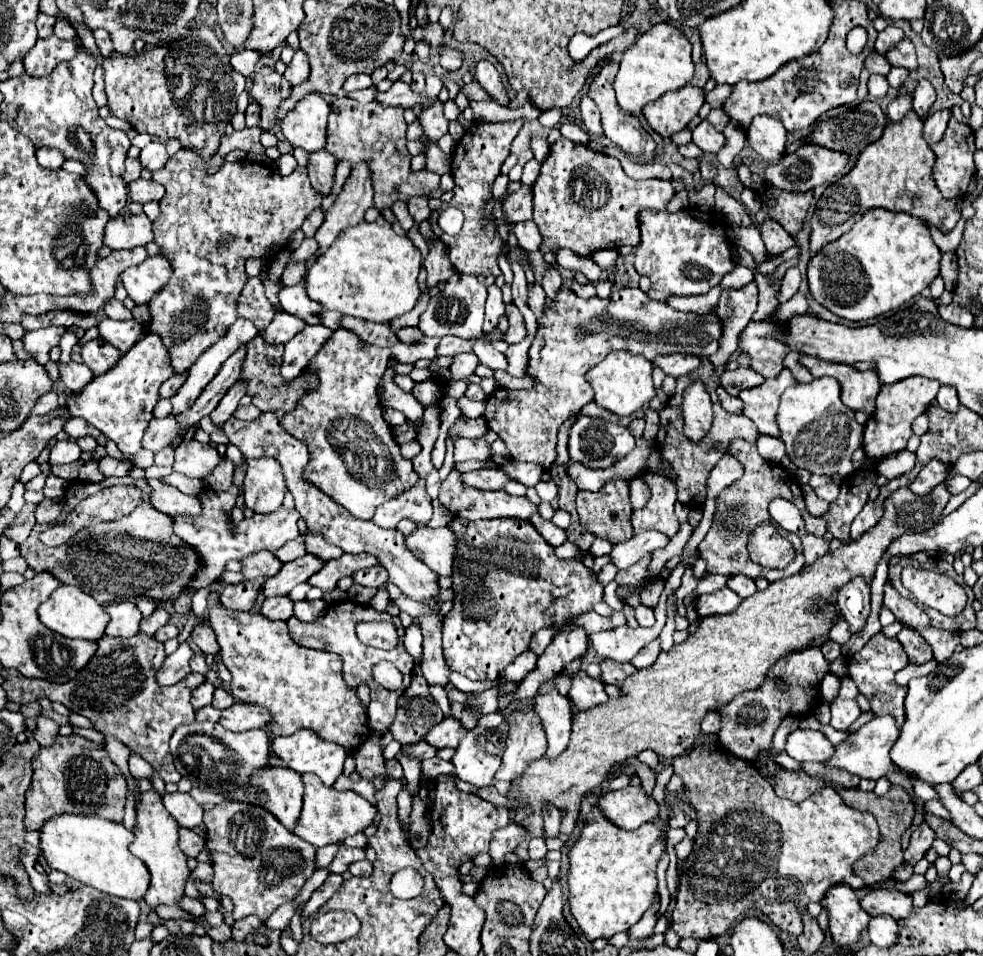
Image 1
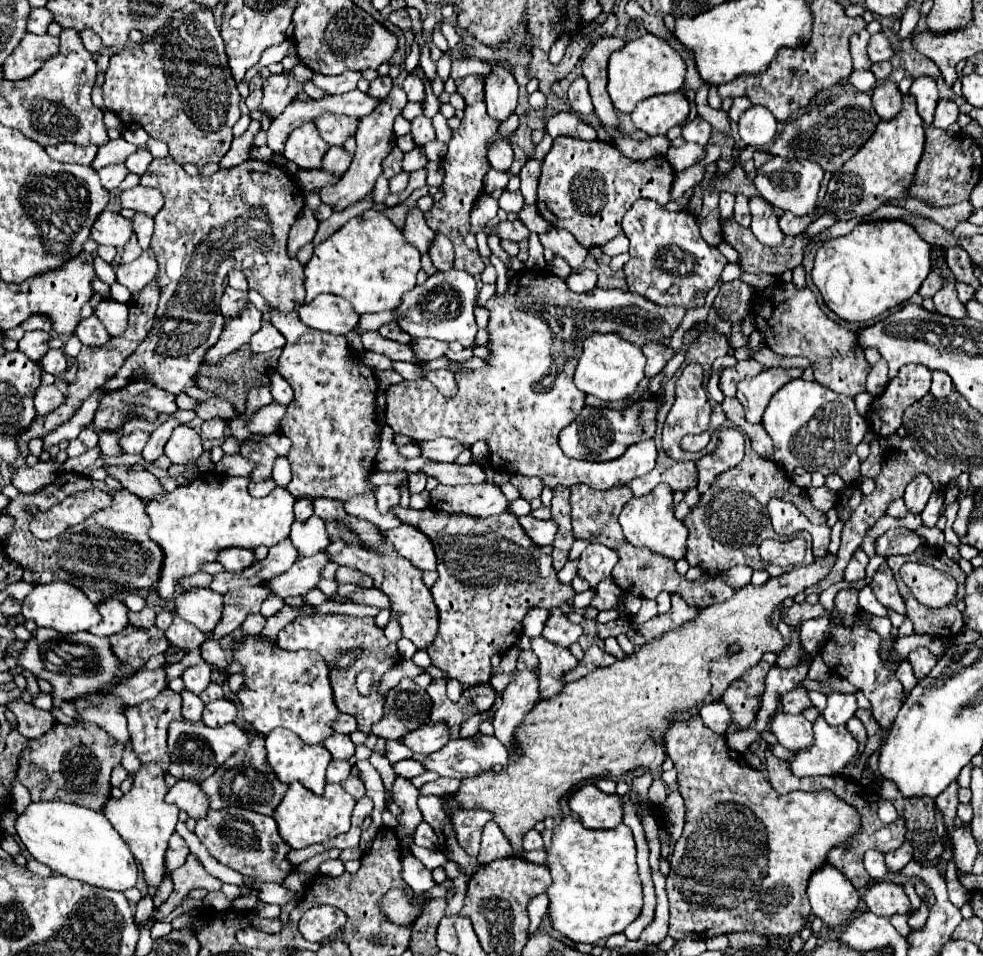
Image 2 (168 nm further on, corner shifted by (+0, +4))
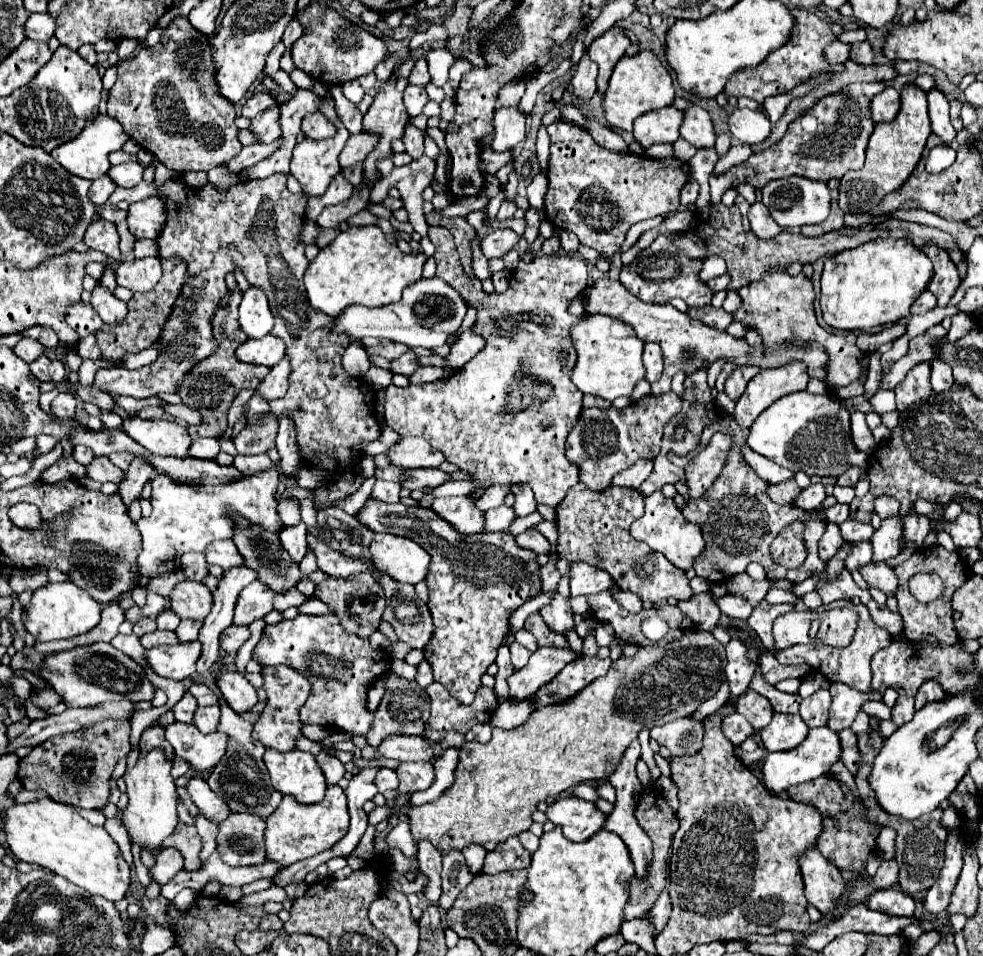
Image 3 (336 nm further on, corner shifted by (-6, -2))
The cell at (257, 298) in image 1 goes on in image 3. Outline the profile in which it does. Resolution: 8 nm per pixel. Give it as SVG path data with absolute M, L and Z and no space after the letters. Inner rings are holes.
M230 292L228 296L224 296L220 300L220 306L214 314L214 334L218 336L218 352L214 352L214 356L210 360L202 360L202 364L198 364L198 368L194 368L194 372L190 372L190 376L186 376L186 384L182 384L180 388L180 396L182 402L190 408L198 408L204 416L204 422L200 426L190 426L188 432L194 436L220 436L222 428L226 428L226 412L232 404L232 400L238 396L240 390L244 388L256 388L258 380L258 366L252 364L244 364L236 360L236 348L242 344L240 340L240 324L238 324L238 306L242 300L242 292Z

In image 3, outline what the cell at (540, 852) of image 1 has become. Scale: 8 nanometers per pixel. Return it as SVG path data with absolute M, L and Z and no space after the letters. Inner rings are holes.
M522 832L522 834L518 834L518 838L520 838L522 846L524 846L528 852L536 852L538 846L540 846L540 838L534 836L532 832Z

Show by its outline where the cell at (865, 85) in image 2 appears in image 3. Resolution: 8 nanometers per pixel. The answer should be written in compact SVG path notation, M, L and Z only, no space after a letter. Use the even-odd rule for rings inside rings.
M762 106L756 110L748 110L748 108L732 110L728 124L730 124L730 132L734 134L734 138L748 146L764 142L772 132L772 122L764 114Z

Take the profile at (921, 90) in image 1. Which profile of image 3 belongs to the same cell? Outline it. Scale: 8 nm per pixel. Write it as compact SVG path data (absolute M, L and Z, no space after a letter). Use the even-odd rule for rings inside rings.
M932 88L928 92L928 110L930 110L930 122L932 122L932 132L936 132L946 144L952 144L956 140L956 130L950 124L950 116L948 116L948 98L944 96L944 92L940 92L938 88Z

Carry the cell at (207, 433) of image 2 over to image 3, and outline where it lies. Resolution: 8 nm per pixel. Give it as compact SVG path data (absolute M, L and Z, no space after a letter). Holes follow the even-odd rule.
M194 438L194 444L190 446L190 456L202 458L202 460L214 460L220 452L216 438Z

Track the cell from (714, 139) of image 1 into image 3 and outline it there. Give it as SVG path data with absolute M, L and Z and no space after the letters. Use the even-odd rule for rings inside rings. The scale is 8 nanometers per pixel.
M694 104L684 112L680 136L696 148L714 148L714 142L716 142L714 126L708 112L702 106Z

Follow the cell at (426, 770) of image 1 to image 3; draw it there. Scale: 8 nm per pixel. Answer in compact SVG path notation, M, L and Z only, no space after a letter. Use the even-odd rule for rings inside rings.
M382 768L382 770L378 772L374 784L378 786L378 792L380 792L380 794L392 796L392 794L398 792L398 784L400 784L400 780L398 780L396 770L392 770L392 768Z

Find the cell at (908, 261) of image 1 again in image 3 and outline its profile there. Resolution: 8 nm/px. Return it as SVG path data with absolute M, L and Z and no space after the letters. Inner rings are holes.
M912 240L866 242L826 260L820 294L822 316L832 328L846 332L898 322L910 314L910 306L928 288L930 278L932 262Z

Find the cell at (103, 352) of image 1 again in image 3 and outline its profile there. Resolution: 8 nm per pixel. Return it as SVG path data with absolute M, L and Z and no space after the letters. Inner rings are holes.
M74 304L74 308L66 310L66 322L80 334L80 338L86 338L90 334L96 334L102 328L100 316L94 312L90 304Z

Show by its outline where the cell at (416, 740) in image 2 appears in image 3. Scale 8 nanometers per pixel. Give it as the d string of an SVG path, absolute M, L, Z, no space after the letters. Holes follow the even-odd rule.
M388 736L378 746L378 752L384 758L396 758L402 762L434 760L432 744L422 736Z

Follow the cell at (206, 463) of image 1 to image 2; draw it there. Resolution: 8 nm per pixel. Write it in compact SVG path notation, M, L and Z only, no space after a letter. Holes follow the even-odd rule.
M176 426L176 430L172 430L172 434L164 446L164 454L170 458L172 464L192 462L202 452L204 452L202 440L190 426Z

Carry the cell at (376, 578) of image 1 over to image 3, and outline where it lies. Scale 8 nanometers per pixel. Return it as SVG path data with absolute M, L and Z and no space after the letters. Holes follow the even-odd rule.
M354 574L348 578L326 578L324 582L316 584L316 598L326 602L336 610L336 616L342 620L342 626L348 632L354 632L362 638L368 638L376 628L382 618L386 600L384 600L384 590L382 586L368 574Z

